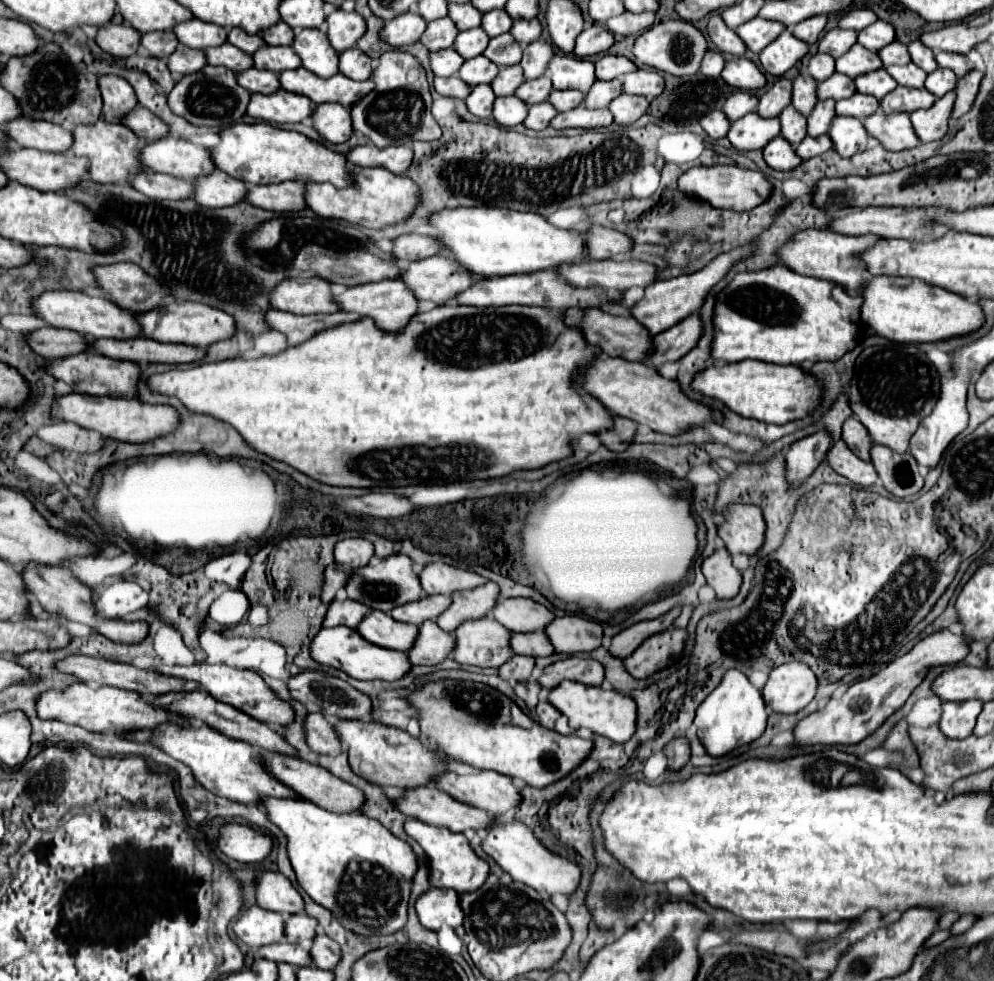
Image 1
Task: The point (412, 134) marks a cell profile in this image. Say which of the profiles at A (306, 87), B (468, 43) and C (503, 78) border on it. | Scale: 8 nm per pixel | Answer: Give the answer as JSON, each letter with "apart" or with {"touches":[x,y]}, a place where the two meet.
{"A":{"touches":[367,94]},"B":"apart","C":"apart"}

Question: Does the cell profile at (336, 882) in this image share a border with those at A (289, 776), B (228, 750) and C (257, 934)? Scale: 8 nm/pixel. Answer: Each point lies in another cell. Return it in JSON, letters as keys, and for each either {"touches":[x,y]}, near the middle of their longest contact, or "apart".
{"A":{"touches":[328,809]},"B":{"touches":[277,796]},"C":"apart"}

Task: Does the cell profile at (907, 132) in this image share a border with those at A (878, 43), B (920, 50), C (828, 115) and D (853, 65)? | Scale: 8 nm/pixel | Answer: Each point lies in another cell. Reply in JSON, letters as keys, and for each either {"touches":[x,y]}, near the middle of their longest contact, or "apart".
{"A":"apart","B":"apart","C":"apart","D":"apart"}

